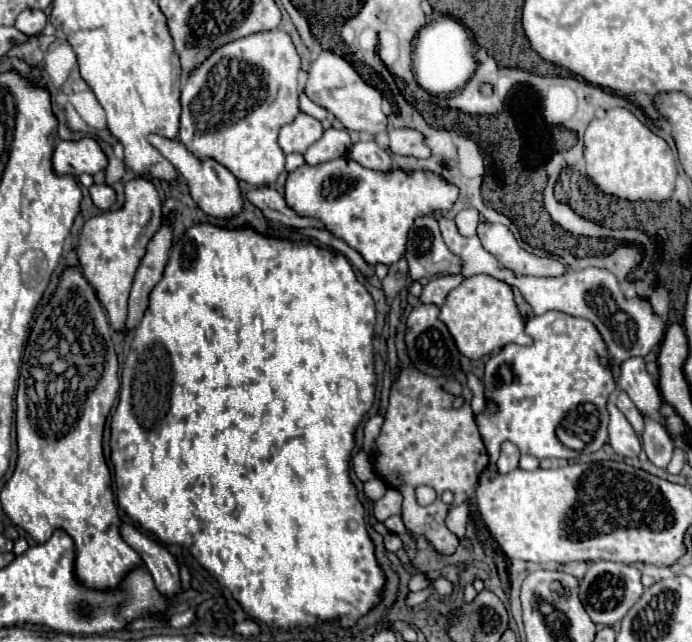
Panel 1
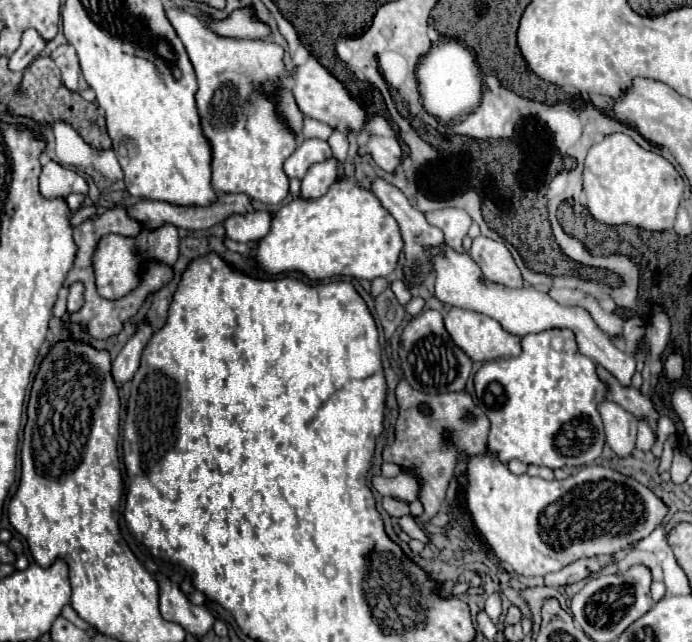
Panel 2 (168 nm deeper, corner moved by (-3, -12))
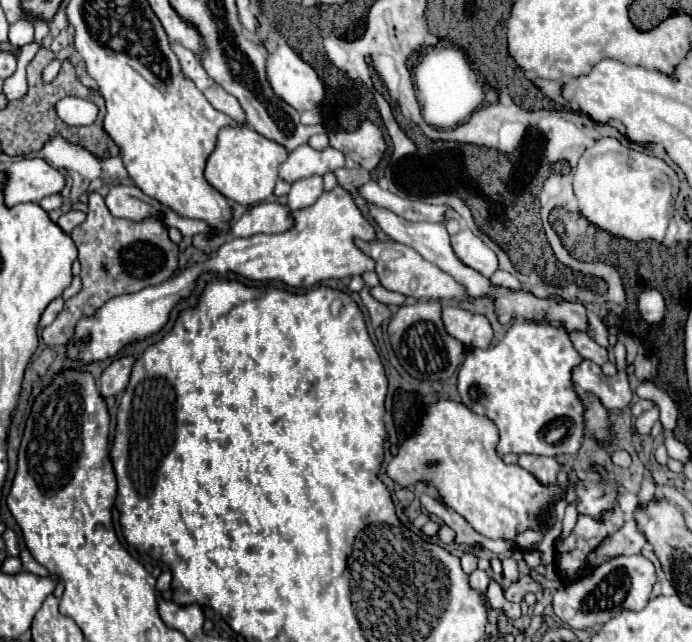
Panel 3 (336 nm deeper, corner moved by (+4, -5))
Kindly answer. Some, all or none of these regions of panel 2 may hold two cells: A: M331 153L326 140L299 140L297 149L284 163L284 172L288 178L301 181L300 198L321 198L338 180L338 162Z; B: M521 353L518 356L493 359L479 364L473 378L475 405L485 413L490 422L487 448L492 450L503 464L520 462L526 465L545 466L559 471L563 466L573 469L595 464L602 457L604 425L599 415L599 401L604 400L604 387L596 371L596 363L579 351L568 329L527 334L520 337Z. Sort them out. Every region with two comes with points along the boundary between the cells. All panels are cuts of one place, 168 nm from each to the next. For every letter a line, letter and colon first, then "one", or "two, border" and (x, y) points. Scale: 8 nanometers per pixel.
A: two, border (331, 157), (322, 162), (315, 163), (301, 180)
B: one

